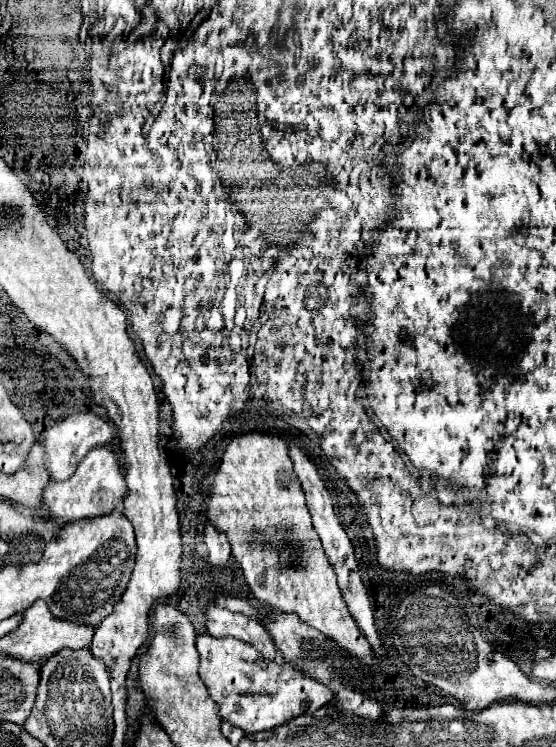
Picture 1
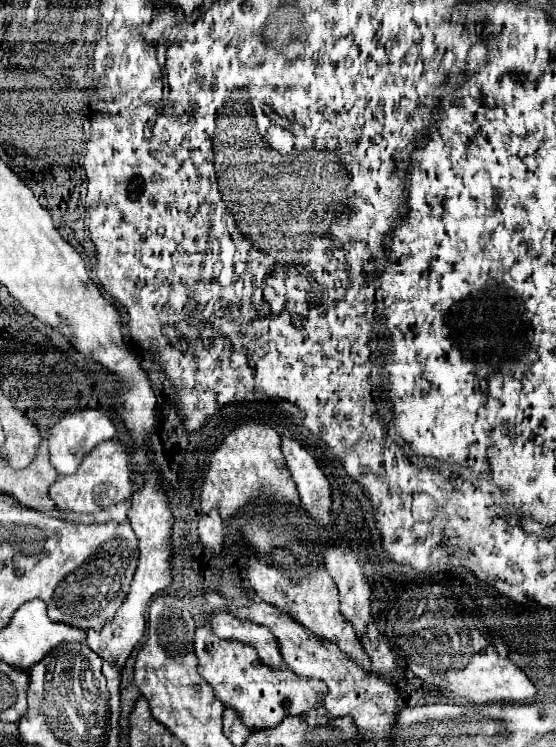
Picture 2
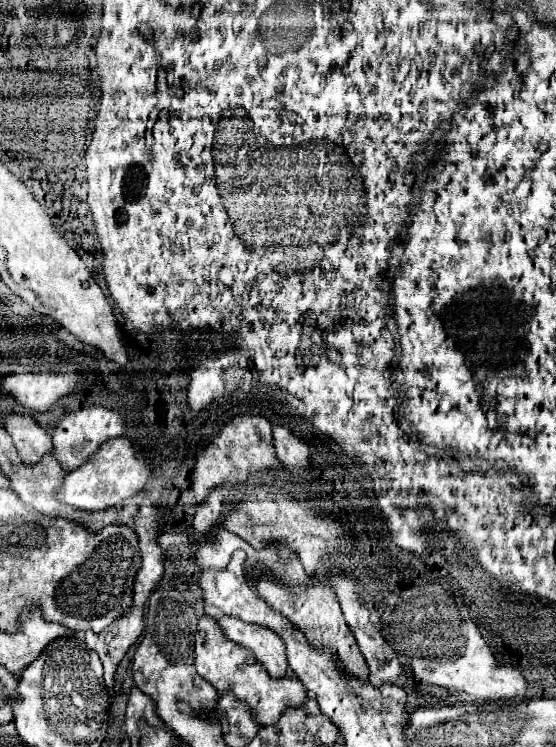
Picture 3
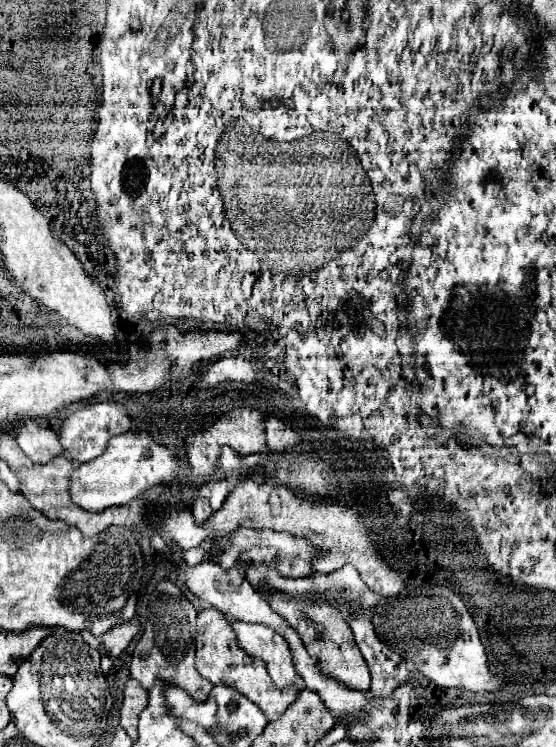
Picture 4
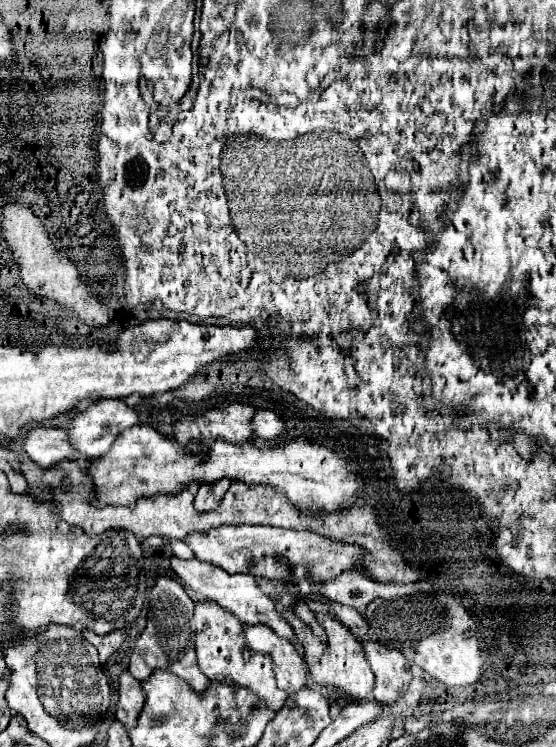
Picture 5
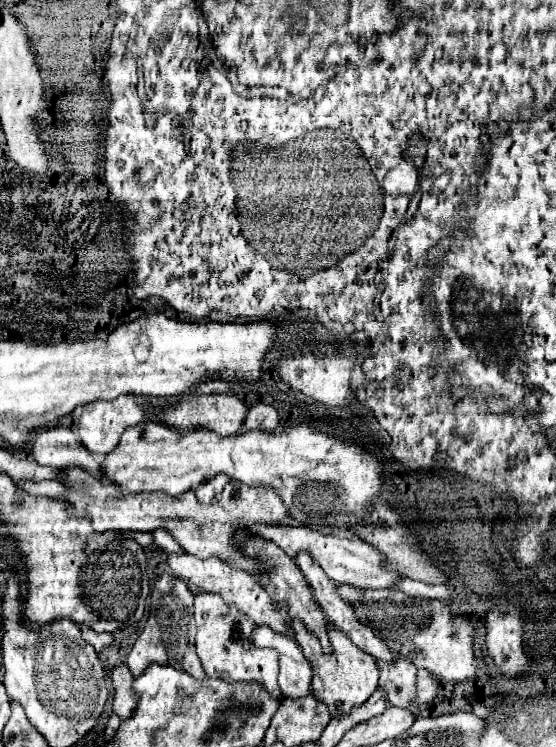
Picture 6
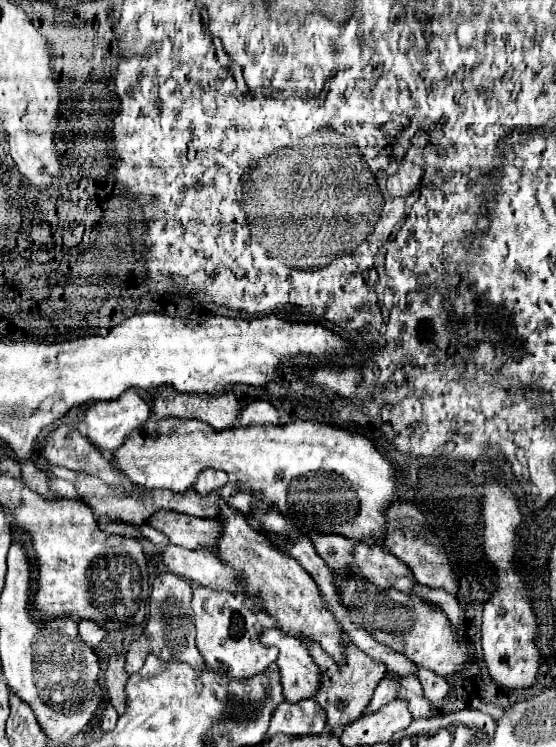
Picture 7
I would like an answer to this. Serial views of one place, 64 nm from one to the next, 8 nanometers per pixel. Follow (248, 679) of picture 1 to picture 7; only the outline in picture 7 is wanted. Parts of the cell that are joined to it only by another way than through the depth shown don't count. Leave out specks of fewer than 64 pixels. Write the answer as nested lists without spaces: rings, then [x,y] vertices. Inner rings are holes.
[[[196,588],[194,598],[192,598],[192,610],[194,610],[194,620],[196,620],[196,646],[206,662],[206,666],[214,672],[216,662],[220,668],[226,672],[226,676],[242,680],[242,678],[252,678],[256,674],[268,672],[268,668],[276,662],[278,650],[262,646],[258,636],[262,632],[260,622],[250,622],[244,620],[240,624],[238,616],[232,616],[230,612],[230,592],[216,592],[210,588]]]

